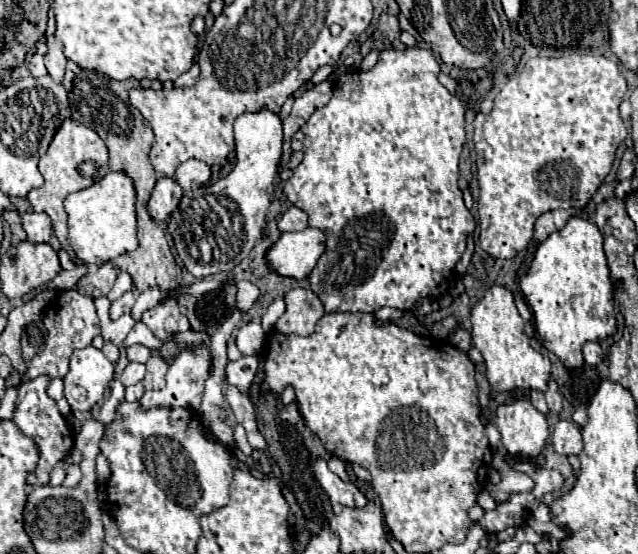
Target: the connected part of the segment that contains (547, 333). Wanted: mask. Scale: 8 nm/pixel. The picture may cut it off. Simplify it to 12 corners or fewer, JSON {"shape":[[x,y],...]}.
{"shape":[[573,215],[519,279],[565,367],[615,333],[603,233]]}

